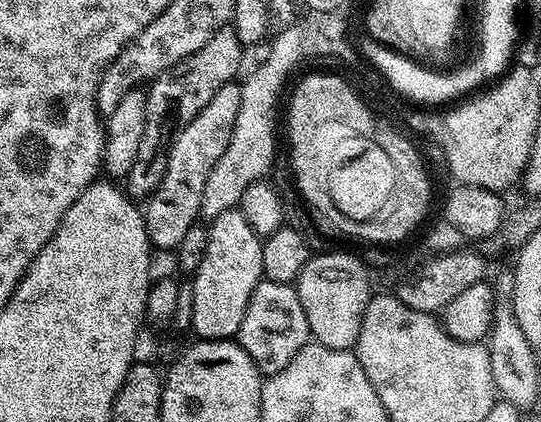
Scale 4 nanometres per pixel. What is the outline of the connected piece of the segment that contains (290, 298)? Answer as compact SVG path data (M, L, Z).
M263 279L254 286L254 294L250 294L246 318L242 318L242 326L236 331L235 339L240 348L250 354L261 373L271 374L285 368L290 358L294 358L302 346L309 344L311 335L306 310L302 310L302 302L298 302L295 287Z

